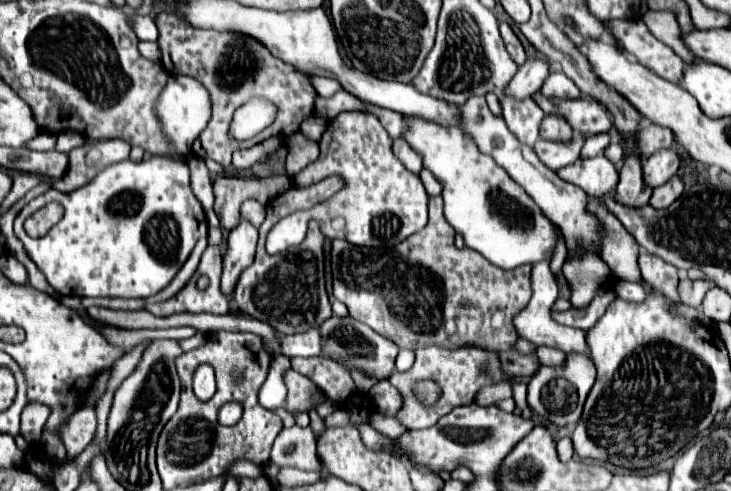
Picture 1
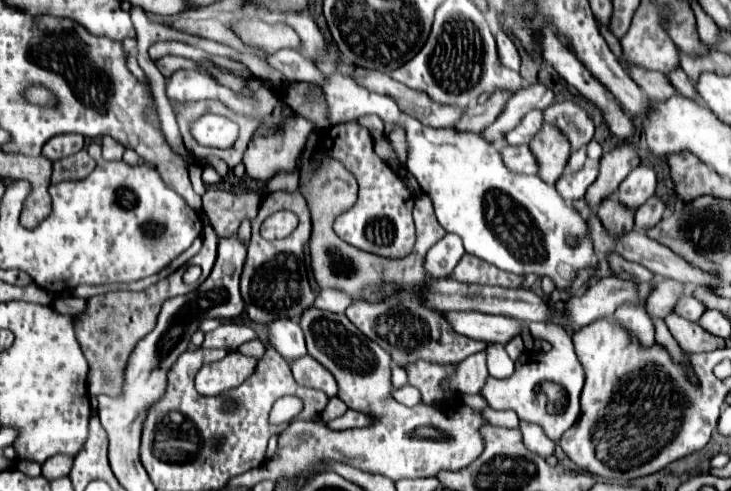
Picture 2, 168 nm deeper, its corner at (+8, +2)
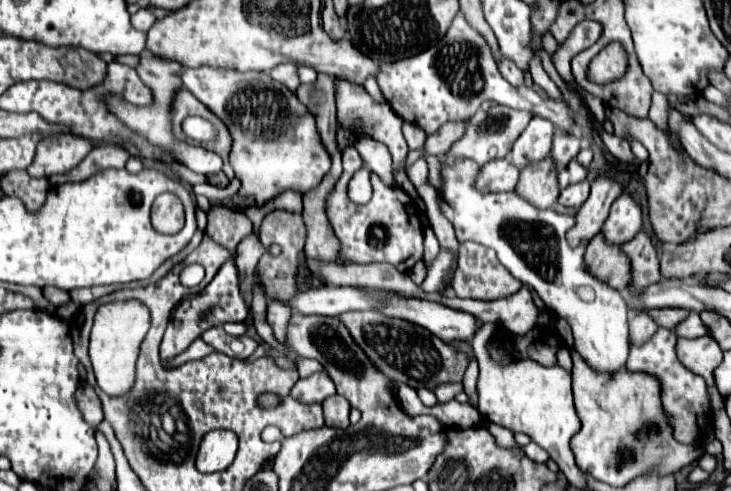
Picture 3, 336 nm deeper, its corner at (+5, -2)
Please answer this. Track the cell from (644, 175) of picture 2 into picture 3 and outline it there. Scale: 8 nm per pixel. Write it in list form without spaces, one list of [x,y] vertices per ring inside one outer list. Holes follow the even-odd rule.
[[[622,193],[610,209],[610,215],[602,227],[606,241],[624,245],[642,229],[642,207],[630,193]]]

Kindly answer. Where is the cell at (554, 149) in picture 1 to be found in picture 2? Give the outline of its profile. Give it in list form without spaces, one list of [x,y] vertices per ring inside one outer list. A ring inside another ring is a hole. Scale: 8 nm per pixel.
[[[505,145],[501,147],[501,159],[505,163],[505,167],[513,173],[521,173],[521,175],[537,175],[537,161],[531,153],[531,149],[527,145]]]

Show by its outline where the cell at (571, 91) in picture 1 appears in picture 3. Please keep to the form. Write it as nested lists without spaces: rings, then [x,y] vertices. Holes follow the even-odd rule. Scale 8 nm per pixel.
[[[494,105],[488,111],[478,111],[474,117],[470,117],[464,137],[460,141],[456,141],[452,145],[452,149],[448,151],[448,161],[454,161],[458,157],[468,157],[468,159],[476,161],[478,165],[484,165],[484,163],[488,163],[492,159],[506,157],[506,153],[510,153],[514,141],[518,139],[518,135],[530,123],[532,117],[534,117],[532,113],[514,111],[510,107],[504,107],[504,105]]]

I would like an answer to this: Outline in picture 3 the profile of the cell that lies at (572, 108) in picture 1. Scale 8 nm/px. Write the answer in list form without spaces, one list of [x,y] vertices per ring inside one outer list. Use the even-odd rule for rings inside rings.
[[[554,133],[554,145],[552,145],[552,159],[556,161],[556,167],[562,169],[568,165],[582,147],[582,135],[574,133]]]

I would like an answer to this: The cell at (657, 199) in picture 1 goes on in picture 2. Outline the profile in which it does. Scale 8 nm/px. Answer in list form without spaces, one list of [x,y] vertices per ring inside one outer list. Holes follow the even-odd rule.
[[[653,195],[651,201],[647,201],[647,205],[643,205],[635,213],[635,229],[641,231],[641,233],[645,233],[645,229],[651,229],[651,227],[655,227],[661,221],[663,213],[665,213],[663,201]]]

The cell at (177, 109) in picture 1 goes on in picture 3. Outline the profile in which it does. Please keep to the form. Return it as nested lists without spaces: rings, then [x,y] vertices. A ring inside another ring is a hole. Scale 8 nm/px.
[[[198,67],[186,69],[180,77],[184,89],[216,113],[234,137],[240,137],[232,137],[230,163],[242,181],[242,197],[252,197],[254,203],[262,205],[284,189],[306,193],[328,173],[330,157],[318,137],[314,117],[292,91],[274,81],[268,73]]]

